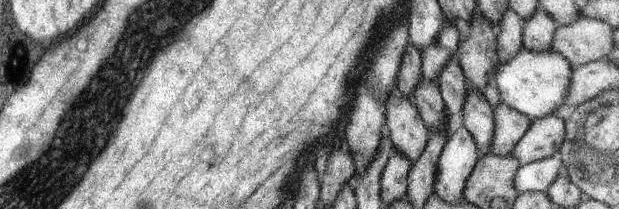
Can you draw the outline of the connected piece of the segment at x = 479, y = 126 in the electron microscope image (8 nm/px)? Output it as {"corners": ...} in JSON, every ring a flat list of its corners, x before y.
{"corners":[[468,84,468,95,463,107,461,124,472,134,480,153,491,153,495,139,494,107,472,84]]}

